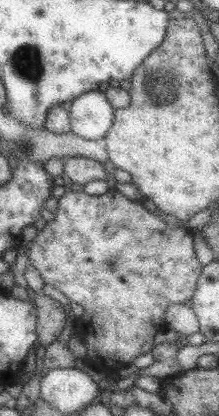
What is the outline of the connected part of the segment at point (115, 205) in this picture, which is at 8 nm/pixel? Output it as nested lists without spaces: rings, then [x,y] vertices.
[[[116,188],[109,189],[105,194],[91,196],[83,191],[72,191],[67,189],[66,193],[59,198],[57,209],[53,209],[54,219],[47,222],[45,228],[38,230],[37,236],[28,246],[28,258],[43,277],[46,284],[51,284],[60,290],[68,299],[77,302],[83,307],[83,318],[90,318],[87,328],[85,328],[85,345],[87,354],[85,361],[91,365],[96,371],[111,375],[111,370],[123,364],[130,364],[140,354],[145,354],[152,350],[155,335],[164,330],[165,312],[171,304],[184,304],[187,300],[193,298],[196,291],[197,280],[201,276],[203,265],[199,262],[195,248],[193,246],[193,232],[187,226],[177,227],[168,224],[160,217],[160,215],[150,212],[145,206],[139,204],[138,201],[130,200]]]

